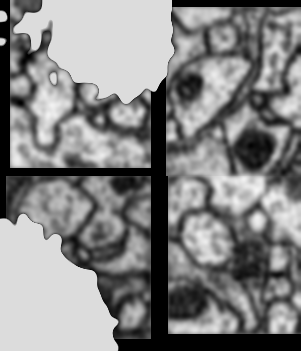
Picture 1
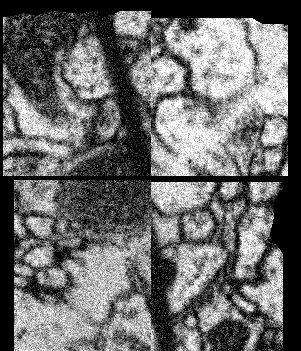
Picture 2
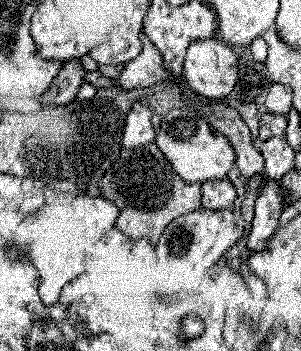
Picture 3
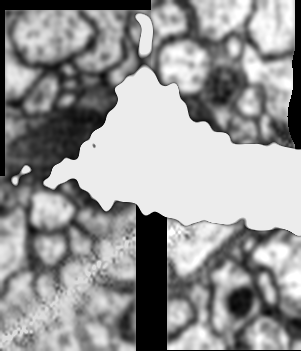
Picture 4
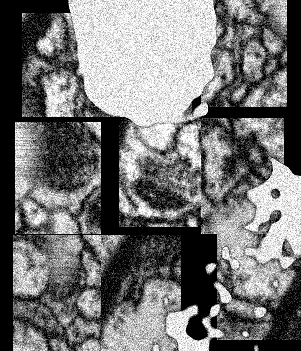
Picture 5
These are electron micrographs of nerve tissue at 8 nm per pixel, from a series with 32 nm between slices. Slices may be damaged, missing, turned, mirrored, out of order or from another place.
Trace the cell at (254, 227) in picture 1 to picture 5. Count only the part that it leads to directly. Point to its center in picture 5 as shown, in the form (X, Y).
(74, 244)

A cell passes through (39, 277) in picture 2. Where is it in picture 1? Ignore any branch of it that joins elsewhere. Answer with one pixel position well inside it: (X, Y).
(18, 88)

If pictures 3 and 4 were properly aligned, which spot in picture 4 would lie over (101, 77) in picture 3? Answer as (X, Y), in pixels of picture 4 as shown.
(83, 84)

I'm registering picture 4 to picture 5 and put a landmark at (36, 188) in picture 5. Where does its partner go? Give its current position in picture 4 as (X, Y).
(78, 212)

